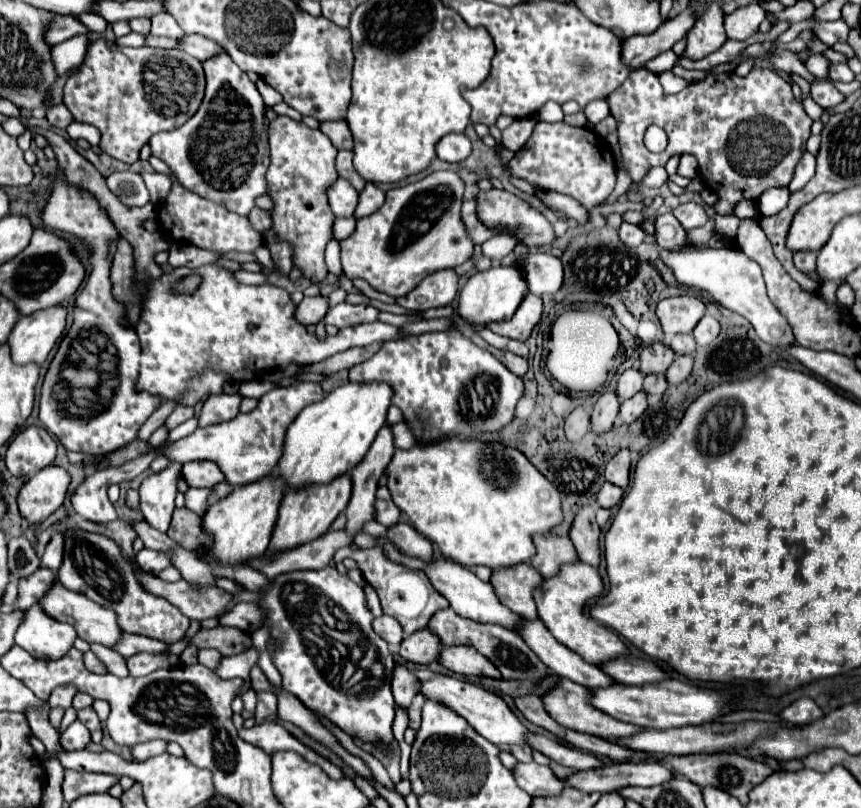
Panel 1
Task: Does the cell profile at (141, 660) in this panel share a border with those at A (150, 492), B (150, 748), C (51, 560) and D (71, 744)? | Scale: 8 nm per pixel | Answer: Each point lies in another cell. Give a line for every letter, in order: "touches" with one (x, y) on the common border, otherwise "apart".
A: apart
B: apart
C: apart
D: apart

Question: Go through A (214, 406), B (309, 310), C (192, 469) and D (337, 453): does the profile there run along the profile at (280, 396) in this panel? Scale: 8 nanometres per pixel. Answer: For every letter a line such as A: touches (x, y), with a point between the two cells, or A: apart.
A: touches (220, 422)
B: apart
C: touches (210, 461)
D: touches (289, 425)

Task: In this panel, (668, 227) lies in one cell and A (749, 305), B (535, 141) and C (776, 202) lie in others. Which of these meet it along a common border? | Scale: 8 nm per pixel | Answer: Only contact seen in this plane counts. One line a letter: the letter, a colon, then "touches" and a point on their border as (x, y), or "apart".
A: touches (675, 249)
B: apart
C: apart

